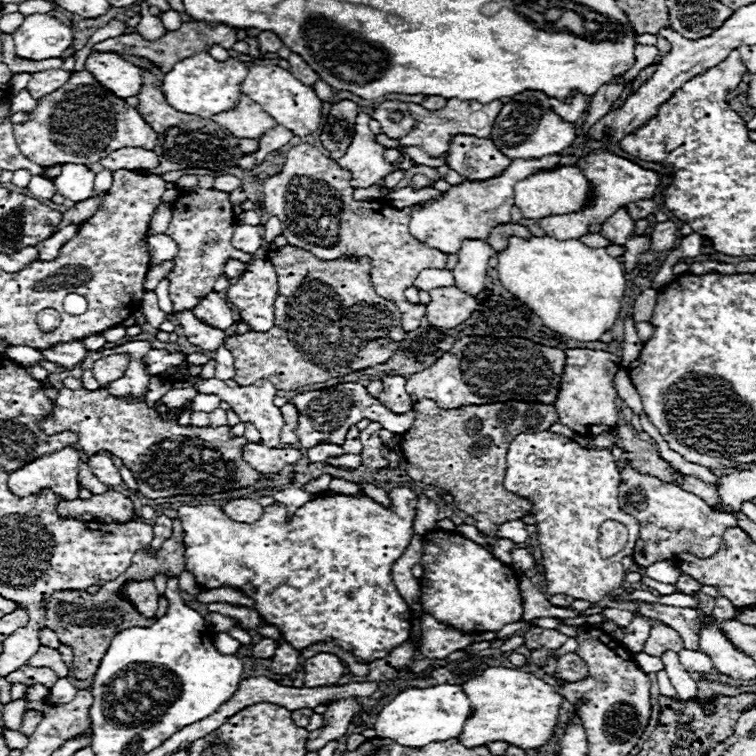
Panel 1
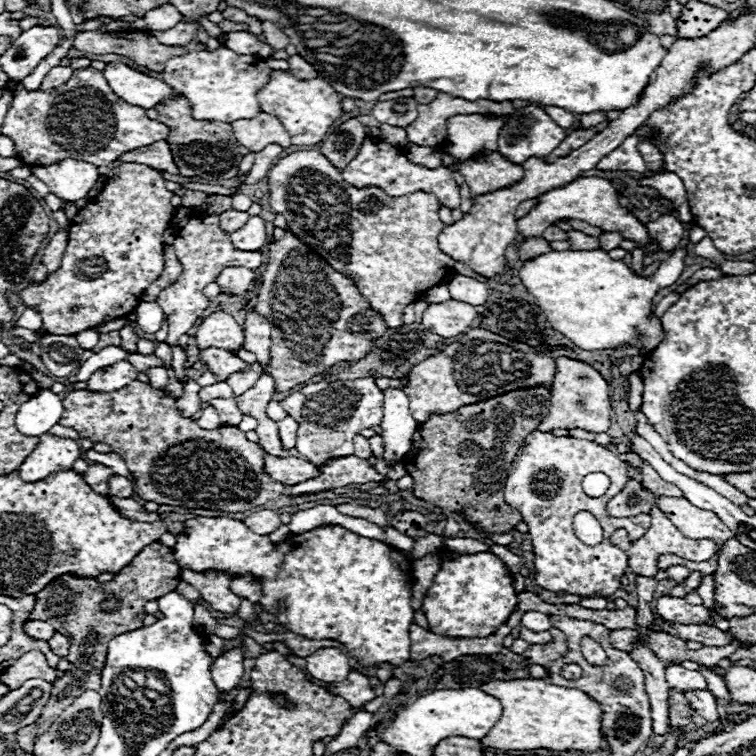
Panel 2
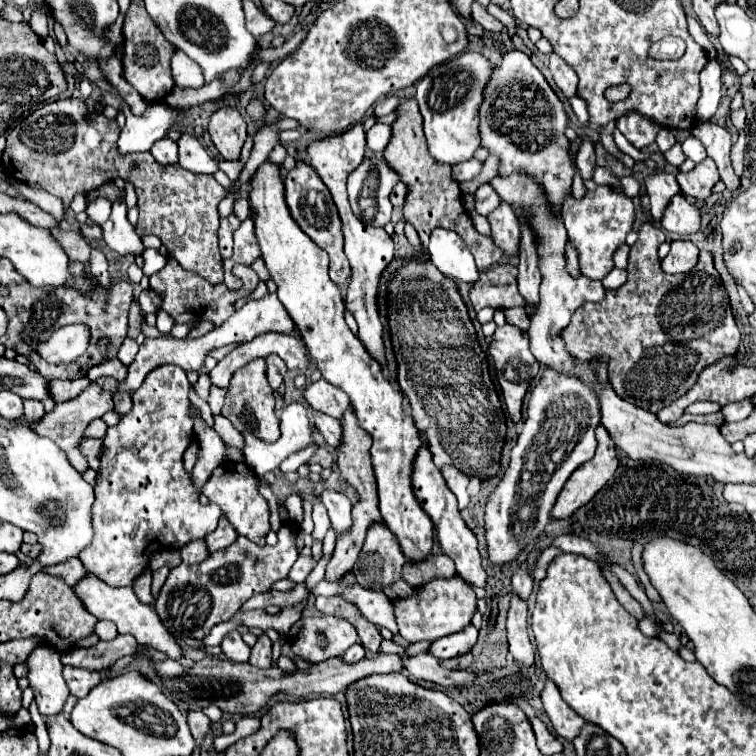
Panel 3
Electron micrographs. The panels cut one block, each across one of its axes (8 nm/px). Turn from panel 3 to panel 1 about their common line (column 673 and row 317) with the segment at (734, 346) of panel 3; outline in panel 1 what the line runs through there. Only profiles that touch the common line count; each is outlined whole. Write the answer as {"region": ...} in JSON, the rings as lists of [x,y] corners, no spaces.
{"region":[[[282,246],[276,254],[268,258],[274,264],[278,274],[278,296],[274,302],[274,326],[268,332],[252,332],[234,334],[228,338],[226,348],[234,356],[236,376],[234,380],[242,386],[248,386],[260,378],[270,380],[278,390],[296,390],[302,386],[312,386],[318,382],[328,382],[332,378],[360,372],[382,364],[392,358],[396,348],[384,348],[384,340],[400,342],[406,336],[402,328],[402,312],[378,296],[370,284],[370,268],[372,260],[368,256],[362,258],[336,258],[336,260],[320,260],[312,252],[296,246]]]}

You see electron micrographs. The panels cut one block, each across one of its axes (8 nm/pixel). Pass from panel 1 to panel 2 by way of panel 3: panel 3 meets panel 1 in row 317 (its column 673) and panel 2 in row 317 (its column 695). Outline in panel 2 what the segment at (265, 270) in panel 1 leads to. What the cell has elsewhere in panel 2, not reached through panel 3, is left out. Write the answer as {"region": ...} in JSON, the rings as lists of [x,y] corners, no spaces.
{"region":[[[246,310],[244,320],[244,348],[248,352],[254,352],[260,362],[268,362],[270,356],[270,328],[272,324],[262,318],[262,314],[252,310]]]}

